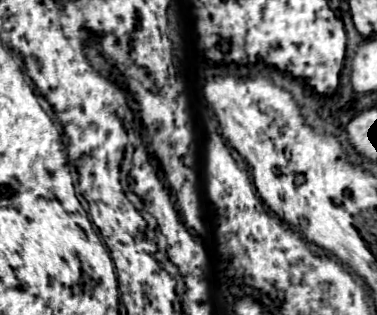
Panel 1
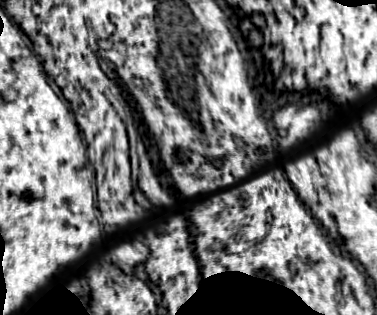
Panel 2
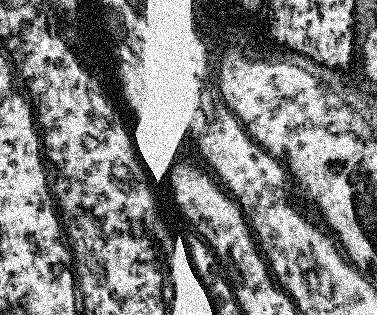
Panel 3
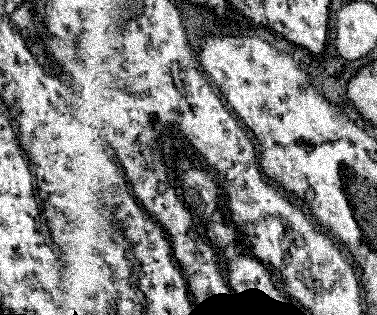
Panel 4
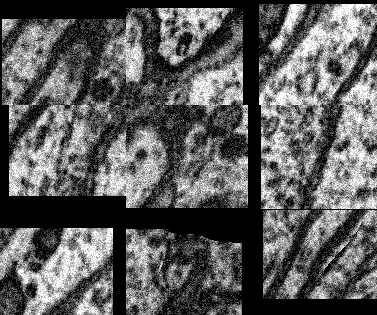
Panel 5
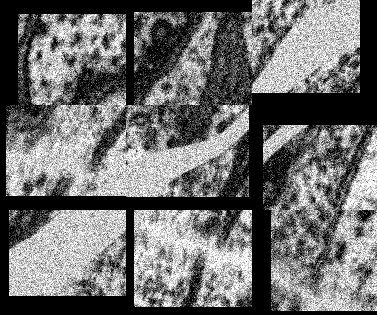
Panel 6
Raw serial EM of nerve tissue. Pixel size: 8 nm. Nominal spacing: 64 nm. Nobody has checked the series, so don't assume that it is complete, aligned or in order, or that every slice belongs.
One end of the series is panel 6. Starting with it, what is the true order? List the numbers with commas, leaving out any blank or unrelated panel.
6, 2, 1, 4, 3, 5

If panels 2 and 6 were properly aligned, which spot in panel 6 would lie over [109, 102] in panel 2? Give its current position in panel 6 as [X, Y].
[316, 145]

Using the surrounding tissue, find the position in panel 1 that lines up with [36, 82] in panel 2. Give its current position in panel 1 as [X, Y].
[20, 89]

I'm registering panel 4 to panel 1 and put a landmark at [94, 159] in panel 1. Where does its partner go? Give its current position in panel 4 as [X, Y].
[53, 155]

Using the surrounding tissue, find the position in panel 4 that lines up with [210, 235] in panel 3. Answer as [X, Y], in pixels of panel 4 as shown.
[189, 199]

